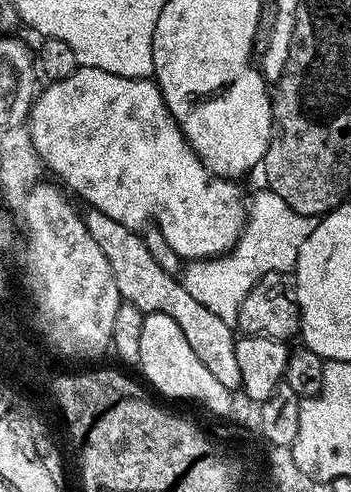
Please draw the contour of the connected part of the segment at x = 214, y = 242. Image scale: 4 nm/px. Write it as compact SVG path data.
M80 67L78 71L75 71L69 77L48 82L38 92L35 104L31 107L29 128L32 143L35 146L36 153L42 160L42 166L48 172L51 170L56 175L54 178L72 196L80 195L88 203L86 205L88 208L105 213L105 217L113 217L113 221L117 221L121 225L132 229L143 229L143 226L154 215L163 215L167 211L167 232L164 233L163 239L183 258L183 261L213 259L217 255L226 255L235 246L235 242L239 240L239 235L243 232L243 224L245 222L245 195L243 199L243 191L238 187L240 184L230 179L224 179L221 175L215 175L199 160L199 155L193 150L191 144L187 142L187 136L184 135L182 129L177 125L177 121L171 116L171 110L165 105L159 86L151 79L117 77L117 73L105 73L105 69Z

